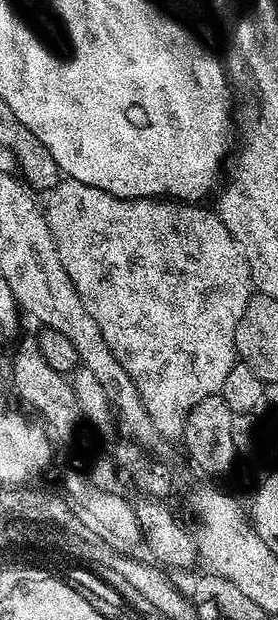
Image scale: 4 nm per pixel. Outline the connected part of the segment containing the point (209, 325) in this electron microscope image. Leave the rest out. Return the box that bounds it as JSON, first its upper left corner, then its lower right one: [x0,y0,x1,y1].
[44,179,252,438]

